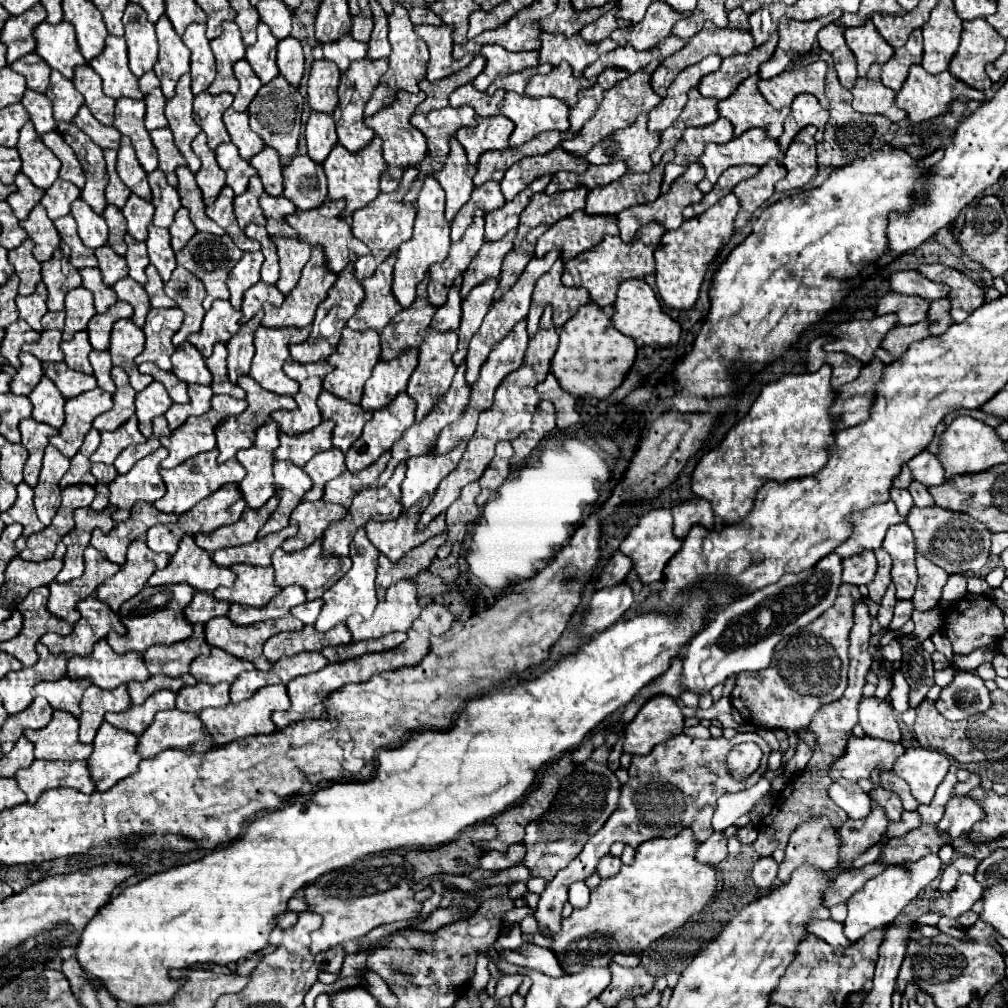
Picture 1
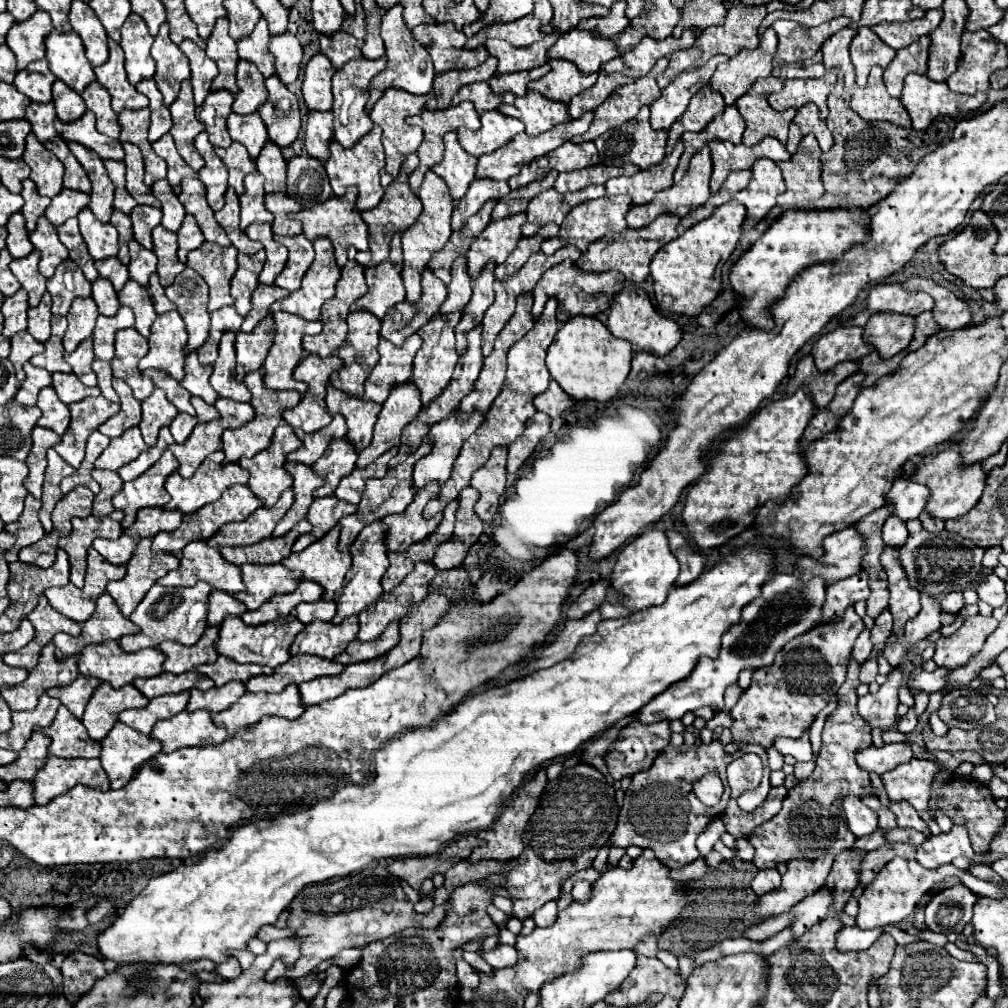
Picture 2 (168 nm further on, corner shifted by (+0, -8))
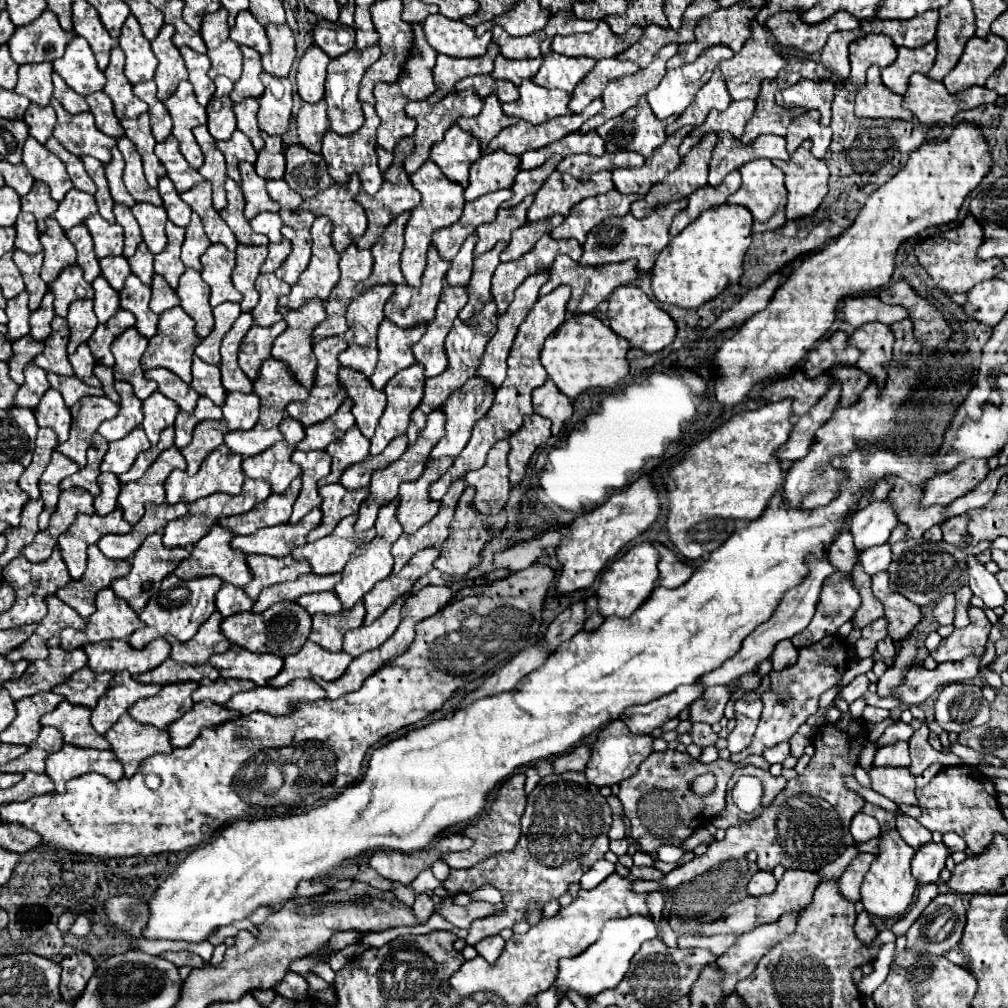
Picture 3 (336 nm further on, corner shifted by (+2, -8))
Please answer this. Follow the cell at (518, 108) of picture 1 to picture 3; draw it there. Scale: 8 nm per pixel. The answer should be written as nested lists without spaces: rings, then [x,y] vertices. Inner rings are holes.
[[[523,80],[519,86],[521,98],[517,100],[517,112],[515,116],[531,122],[531,124],[541,124],[547,122],[555,116],[565,116],[571,114],[569,110],[569,92],[559,92],[559,90],[549,90],[541,88],[531,80]]]

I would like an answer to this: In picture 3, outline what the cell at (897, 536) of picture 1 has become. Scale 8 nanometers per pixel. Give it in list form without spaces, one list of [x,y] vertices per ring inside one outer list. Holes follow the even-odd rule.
[[[879,572],[871,578],[871,588],[877,600],[885,608],[885,620],[887,620],[887,632],[897,642],[905,638],[915,624],[921,620],[921,610],[917,604],[911,604],[905,596],[899,596],[897,592],[891,592],[889,588],[889,576],[887,572]]]

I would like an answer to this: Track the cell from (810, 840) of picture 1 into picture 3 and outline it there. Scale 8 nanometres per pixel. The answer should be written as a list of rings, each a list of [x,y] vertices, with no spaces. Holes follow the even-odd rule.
[[[787,870],[781,878],[781,882],[777,884],[777,890],[769,896],[759,896],[759,898],[753,898],[753,896],[747,896],[745,900],[737,902],[737,904],[731,904],[723,916],[711,924],[703,924],[699,926],[699,934],[743,934],[743,932],[749,932],[761,924],[771,924],[771,922],[777,922],[783,914],[791,914],[791,912],[799,912],[803,910],[809,902],[811,902],[811,896],[815,892],[819,884],[819,876],[813,874],[813,872],[805,872],[805,870]]]

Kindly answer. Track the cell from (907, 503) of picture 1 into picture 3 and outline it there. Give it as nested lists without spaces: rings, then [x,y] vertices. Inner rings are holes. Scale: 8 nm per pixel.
[[[881,544],[879,548],[871,548],[871,550],[863,552],[863,554],[859,556],[859,562],[861,562],[863,570],[865,570],[869,576],[887,570],[889,564],[891,564],[889,544]]]

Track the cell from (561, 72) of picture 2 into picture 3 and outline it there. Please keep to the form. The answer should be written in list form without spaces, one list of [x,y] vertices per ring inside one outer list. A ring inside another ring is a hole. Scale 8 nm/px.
[[[549,42],[543,44],[543,64],[535,74],[533,82],[543,88],[561,88],[573,92],[577,82],[595,66],[595,58],[587,56],[563,56],[547,48]]]

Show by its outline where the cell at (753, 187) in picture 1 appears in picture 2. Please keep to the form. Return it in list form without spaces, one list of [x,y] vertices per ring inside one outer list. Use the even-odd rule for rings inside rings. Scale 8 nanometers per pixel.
[[[757,160],[751,172],[751,182],[747,188],[737,192],[734,198],[747,208],[747,220],[755,224],[775,206],[775,198],[785,190],[785,184],[781,170],[773,160]]]

